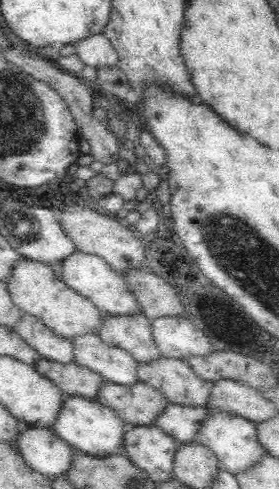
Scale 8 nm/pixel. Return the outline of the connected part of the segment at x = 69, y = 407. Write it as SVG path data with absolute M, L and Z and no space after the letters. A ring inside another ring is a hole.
M61 394L61 403L52 425L61 439L64 439L69 446L75 446L91 455L104 456L111 452L124 455L121 442L126 425L110 407L99 402L97 397Z

